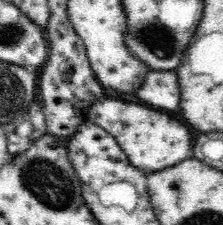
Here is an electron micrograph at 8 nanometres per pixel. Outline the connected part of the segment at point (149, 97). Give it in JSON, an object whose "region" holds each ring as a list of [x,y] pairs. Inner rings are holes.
{"region":[[[175,70],[149,71],[143,84],[134,94],[130,95],[133,101],[145,102],[155,108],[175,110],[179,106],[179,79]]]}

